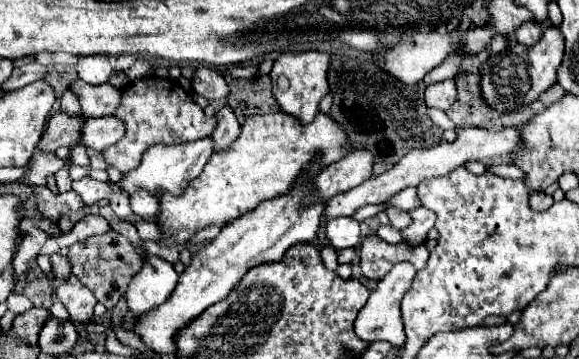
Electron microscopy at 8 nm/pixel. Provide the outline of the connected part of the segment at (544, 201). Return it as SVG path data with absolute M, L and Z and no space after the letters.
M531 193L531 199L529 199L529 205L533 211L545 211L553 205L553 197L547 195L547 193Z

